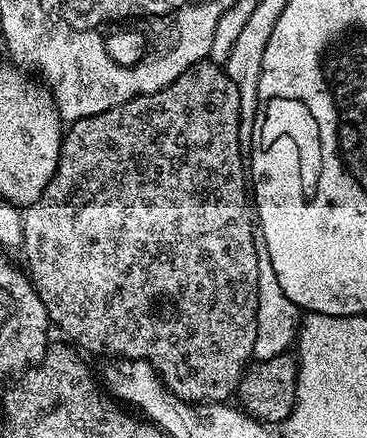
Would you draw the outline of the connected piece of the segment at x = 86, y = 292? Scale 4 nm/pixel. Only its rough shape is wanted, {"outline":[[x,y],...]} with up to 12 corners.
{"outline":[[240,92],[164,156],[58,160],[20,250],[51,323],[225,403],[254,358]]}

